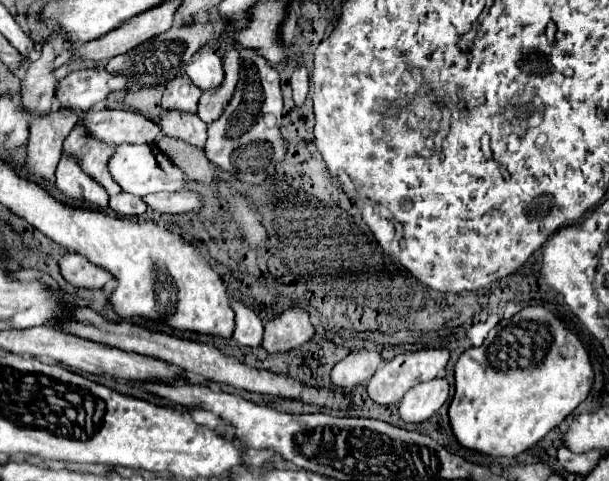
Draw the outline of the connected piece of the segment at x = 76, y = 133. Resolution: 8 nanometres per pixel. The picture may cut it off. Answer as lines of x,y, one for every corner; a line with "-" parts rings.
77,124
71,130
71,134
65,138
63,150
65,154
71,154
79,162
81,170
89,174
97,184
101,184
109,196
121,192
121,188
113,182
113,178
109,178
107,172
107,160
109,154
113,154
113,146
89,138
85,130
81,130

